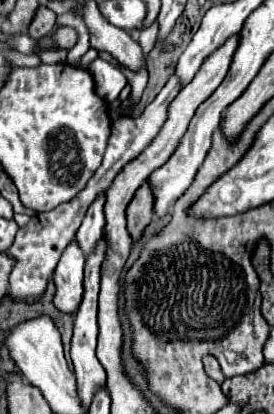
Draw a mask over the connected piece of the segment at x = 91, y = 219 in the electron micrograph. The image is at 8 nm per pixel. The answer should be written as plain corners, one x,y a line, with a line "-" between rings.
99,193
99,197
89,205
87,215
77,231
77,241
83,249
85,255
91,253
91,249
95,247
95,241
101,237
103,227
105,227
105,215
103,215
103,205
105,205
105,195

